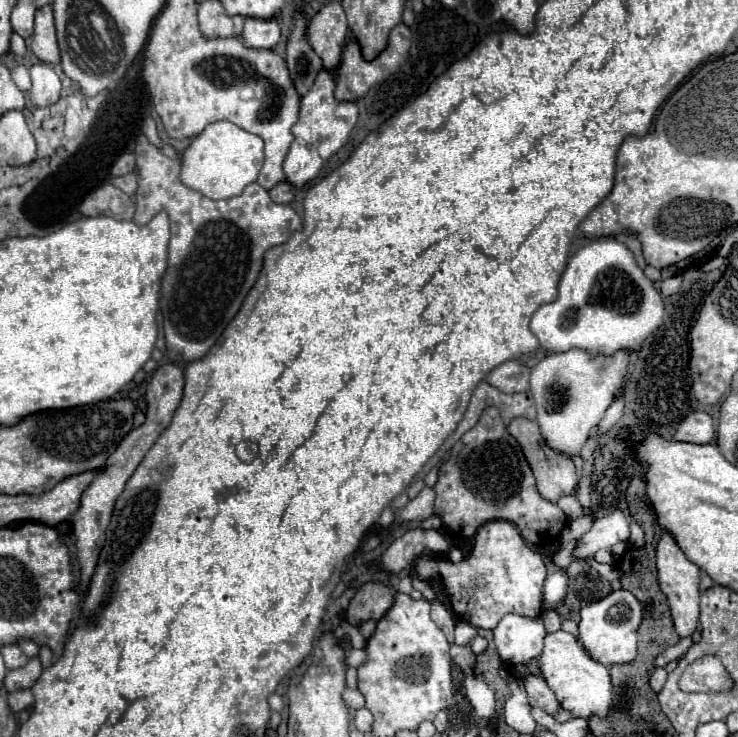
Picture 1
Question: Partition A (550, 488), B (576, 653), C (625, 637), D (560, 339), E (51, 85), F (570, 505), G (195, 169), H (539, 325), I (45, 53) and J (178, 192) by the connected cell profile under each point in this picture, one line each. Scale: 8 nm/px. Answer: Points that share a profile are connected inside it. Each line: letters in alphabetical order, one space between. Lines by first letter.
A
B
C
D H
E
F
G
I
J

